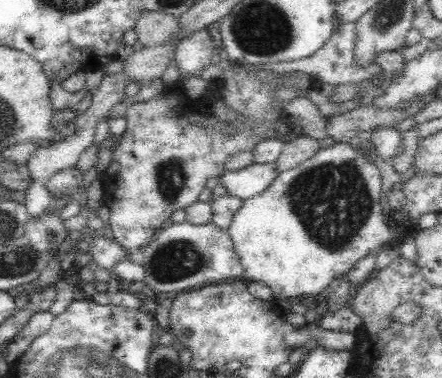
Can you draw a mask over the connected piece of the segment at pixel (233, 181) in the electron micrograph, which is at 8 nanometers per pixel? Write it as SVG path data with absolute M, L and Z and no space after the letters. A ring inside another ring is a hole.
M254 163L239 171L226 170L218 183L225 187L227 194L246 200L261 193L279 173L275 164Z

